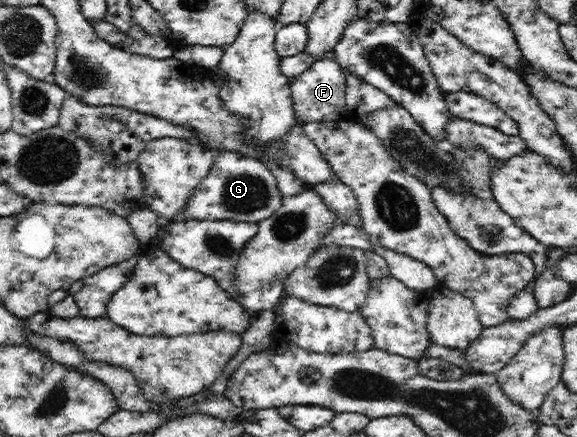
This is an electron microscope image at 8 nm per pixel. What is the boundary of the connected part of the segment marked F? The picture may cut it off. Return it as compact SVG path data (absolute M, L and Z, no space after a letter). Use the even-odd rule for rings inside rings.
M334 57L316 62L302 74L290 78L291 97L296 122L340 121L351 117L345 103L343 68Z

